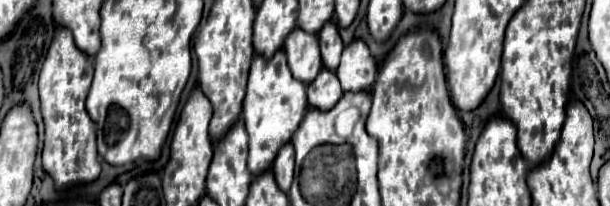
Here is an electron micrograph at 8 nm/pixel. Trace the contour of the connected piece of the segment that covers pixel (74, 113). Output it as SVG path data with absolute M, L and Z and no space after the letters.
M58 28L50 52L40 72L40 110L44 120L42 166L52 176L56 190L72 184L88 184L100 176L100 160L96 154L96 126L90 120L84 102L94 74L94 62L76 48L72 32Z

